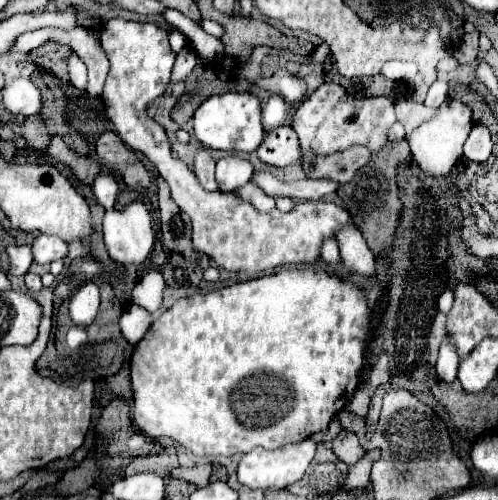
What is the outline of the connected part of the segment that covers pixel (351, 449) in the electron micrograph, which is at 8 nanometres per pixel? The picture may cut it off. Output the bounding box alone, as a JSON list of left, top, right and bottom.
[332,431,364,465]

